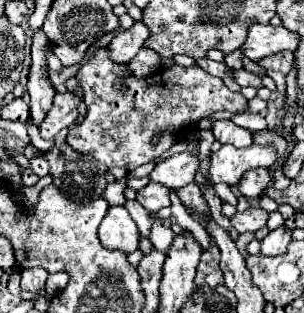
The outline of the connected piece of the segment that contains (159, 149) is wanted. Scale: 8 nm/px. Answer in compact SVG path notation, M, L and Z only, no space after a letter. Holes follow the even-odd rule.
M108 47L94 51L94 57L80 65L74 75L84 93L84 103L88 107L82 123L72 125L68 131L68 145L78 153L88 153L106 167L126 167L134 171L136 167L162 157L178 139L190 135L192 127L200 119L210 117L216 111L244 113L248 101L230 91L220 77L212 77L198 65L182 67L170 65L148 77L136 77L128 65L110 59ZM158 135L160 143L152 145L152 137Z

